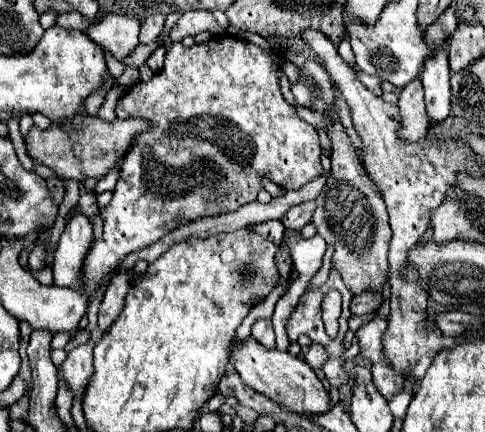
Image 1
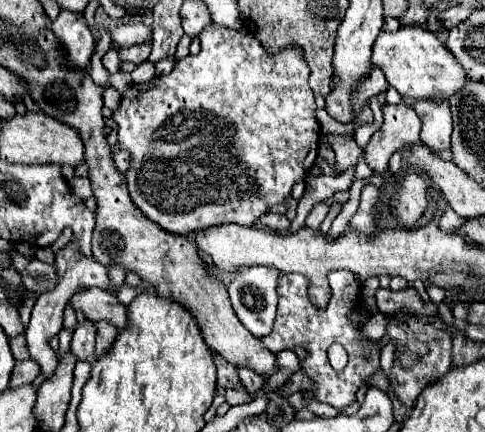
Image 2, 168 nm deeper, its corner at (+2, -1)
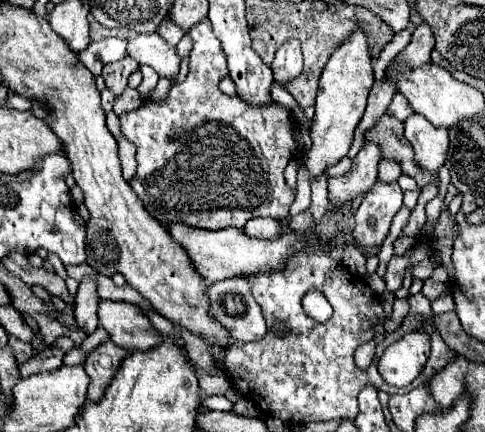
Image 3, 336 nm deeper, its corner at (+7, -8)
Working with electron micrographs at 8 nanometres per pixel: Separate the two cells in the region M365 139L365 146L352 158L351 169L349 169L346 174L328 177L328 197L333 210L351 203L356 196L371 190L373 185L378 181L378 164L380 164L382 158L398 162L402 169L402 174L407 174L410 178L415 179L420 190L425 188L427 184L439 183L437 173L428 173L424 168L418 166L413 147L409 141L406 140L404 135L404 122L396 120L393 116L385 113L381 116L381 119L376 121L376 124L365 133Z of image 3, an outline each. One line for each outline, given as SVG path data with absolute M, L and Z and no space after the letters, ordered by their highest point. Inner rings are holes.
M383 114L379 121L365 133L366 141L373 141L381 145L382 158L398 162L402 174L407 174L415 179L417 186L421 189L427 184L439 183L437 173L430 172L418 166L414 150L404 135L404 122L396 120L389 114Z
M366 141L361 151L352 158L351 169L346 174L328 177L328 197L333 210L371 190L378 181L378 164L381 159L381 145Z

